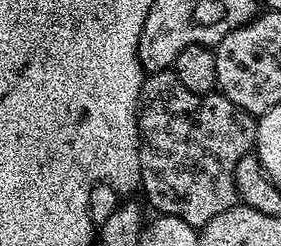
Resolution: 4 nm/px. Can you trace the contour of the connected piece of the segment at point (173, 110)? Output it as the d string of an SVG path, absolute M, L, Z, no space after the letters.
M173 70L156 71L147 74L143 78L142 95L138 99L138 148L140 149L140 173L142 174L141 194L146 194L147 201L155 207L155 212L158 215L180 217L180 221L184 221L188 226L201 229L208 221L212 221L212 217L232 209L239 202L240 196L234 184L236 165L243 157L254 151L254 138L256 137L257 128L255 116L248 114L244 109L240 109L240 105L228 101L228 97L224 94L201 95L200 93L192 93L192 89L184 89L184 85L180 85L180 81L174 76Z

